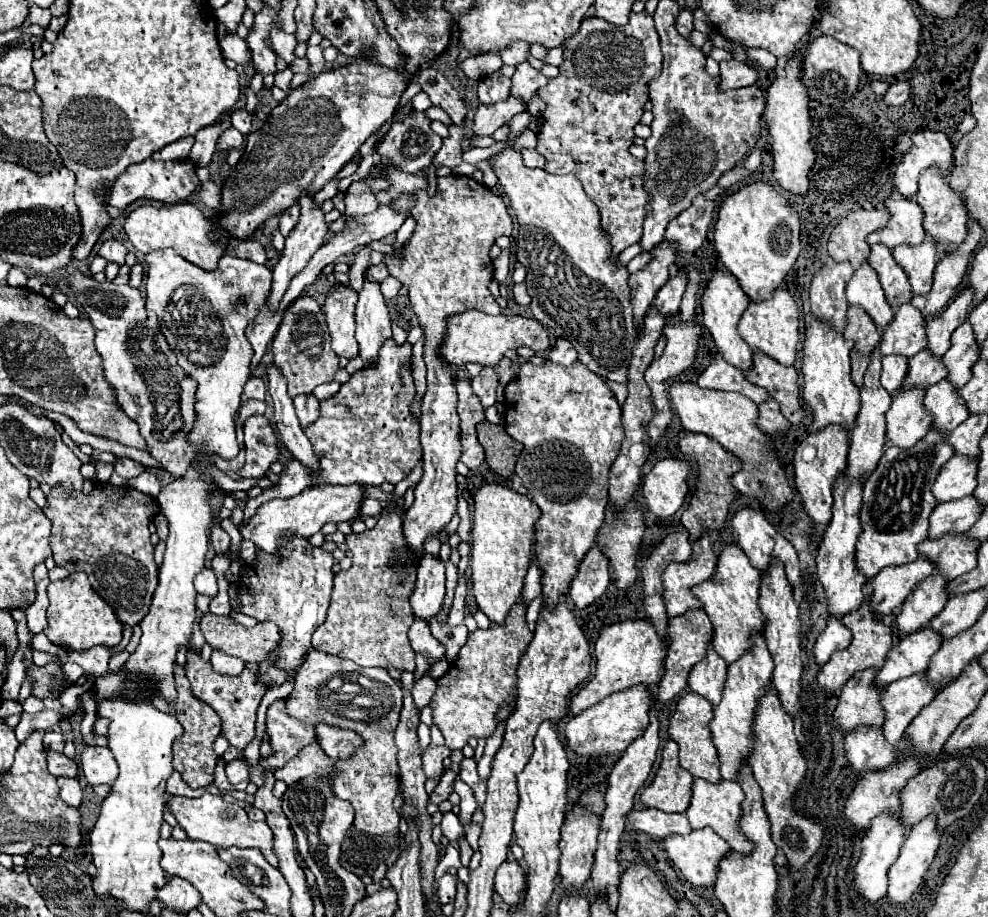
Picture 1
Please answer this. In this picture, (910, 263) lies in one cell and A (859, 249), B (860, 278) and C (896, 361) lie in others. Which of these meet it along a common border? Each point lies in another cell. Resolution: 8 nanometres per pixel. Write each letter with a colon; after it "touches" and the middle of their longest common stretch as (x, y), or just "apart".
A: apart
B: apart
C: apart

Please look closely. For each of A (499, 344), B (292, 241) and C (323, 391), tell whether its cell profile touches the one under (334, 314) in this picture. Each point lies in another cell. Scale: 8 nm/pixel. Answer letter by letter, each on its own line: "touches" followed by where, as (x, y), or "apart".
A: apart
B: apart
C: apart

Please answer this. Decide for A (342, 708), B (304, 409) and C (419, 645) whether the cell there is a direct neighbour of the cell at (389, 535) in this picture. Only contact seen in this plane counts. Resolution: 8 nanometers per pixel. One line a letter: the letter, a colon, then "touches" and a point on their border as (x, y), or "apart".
A: touches (367, 667)
B: apart
C: touches (409, 638)

